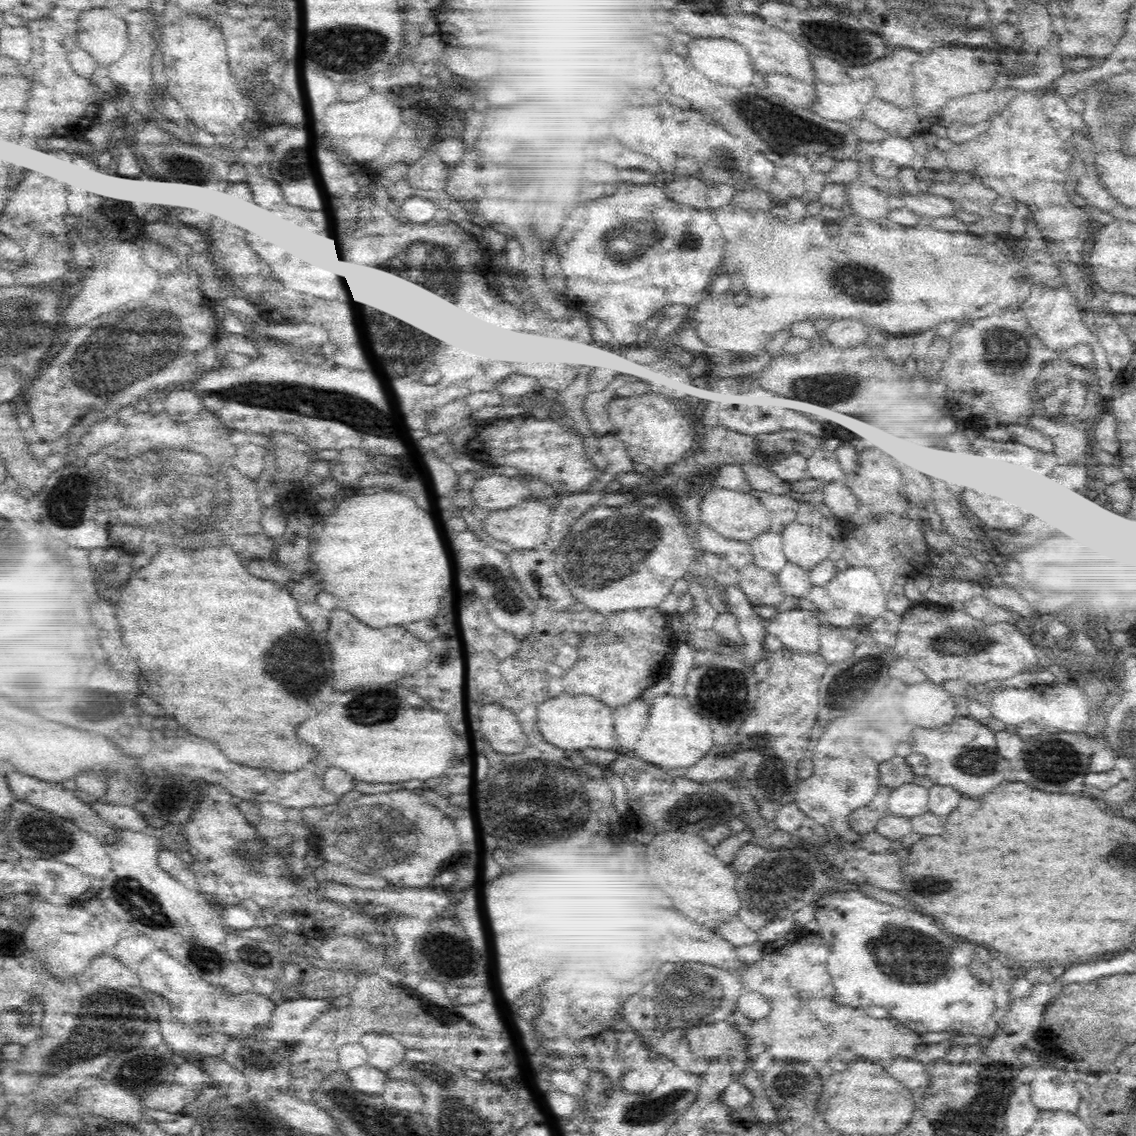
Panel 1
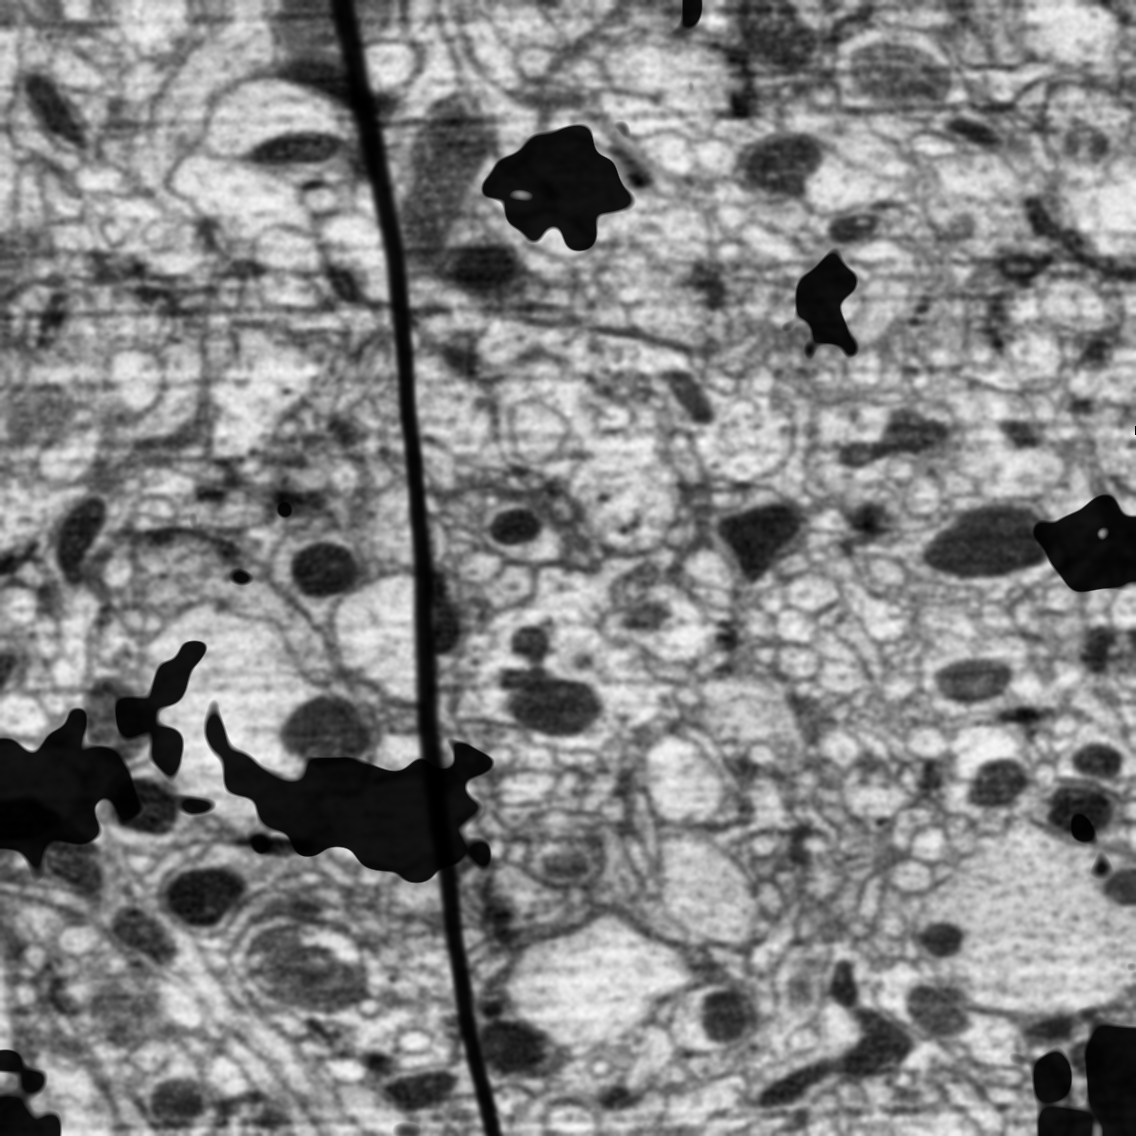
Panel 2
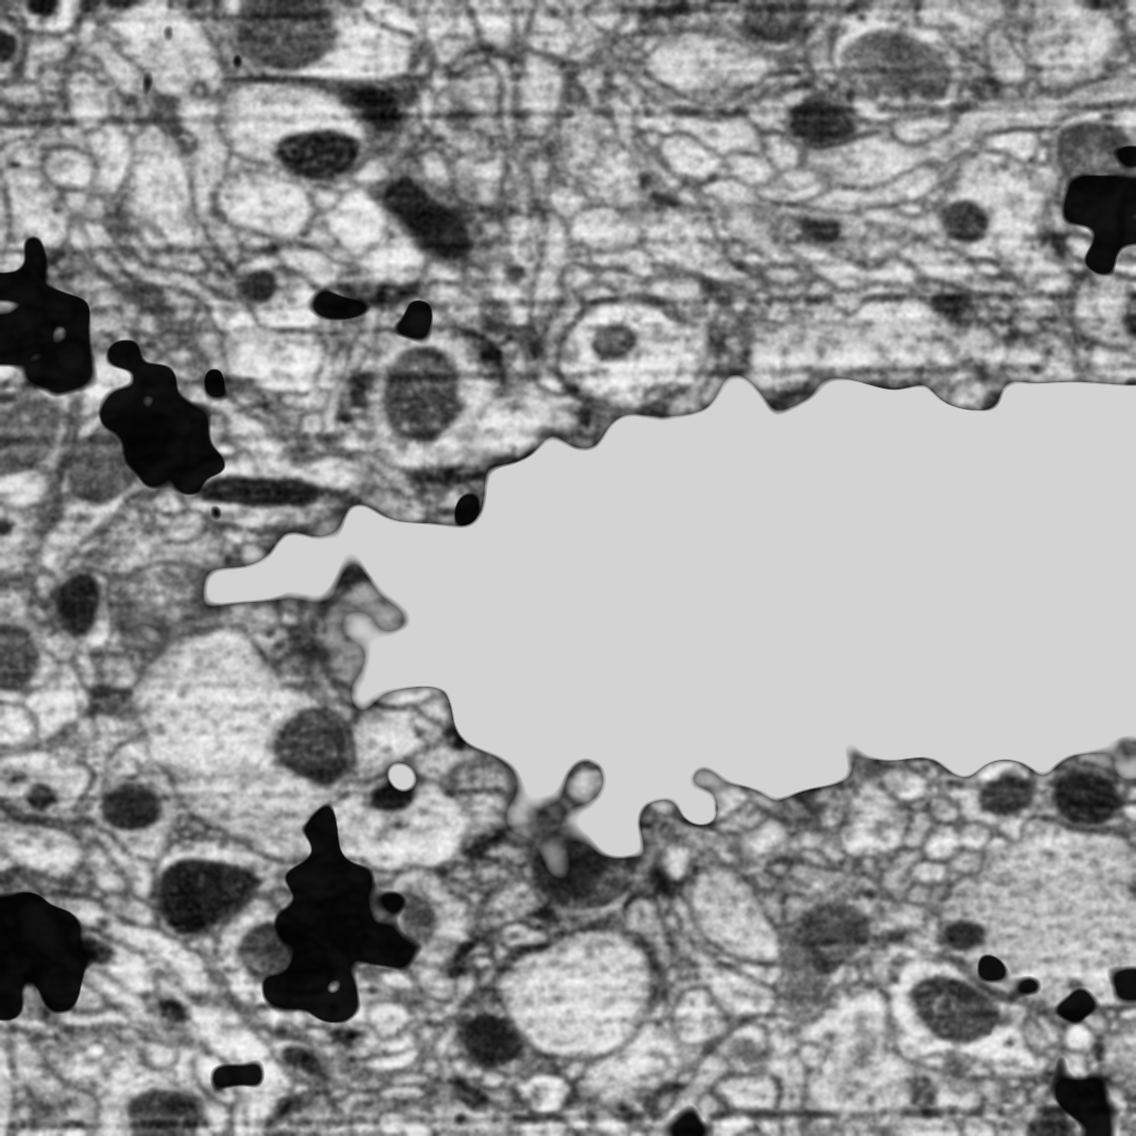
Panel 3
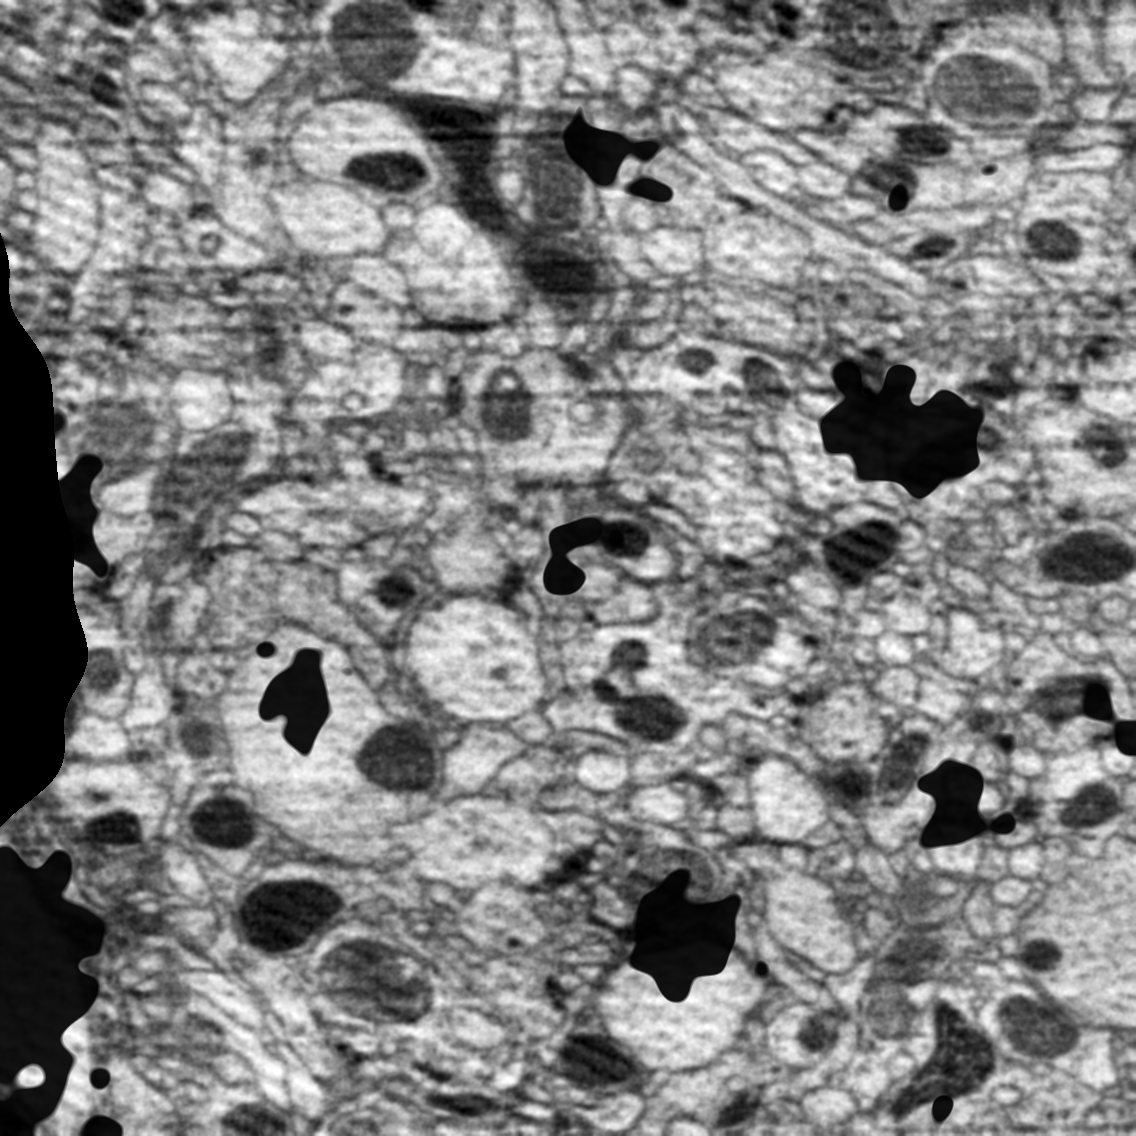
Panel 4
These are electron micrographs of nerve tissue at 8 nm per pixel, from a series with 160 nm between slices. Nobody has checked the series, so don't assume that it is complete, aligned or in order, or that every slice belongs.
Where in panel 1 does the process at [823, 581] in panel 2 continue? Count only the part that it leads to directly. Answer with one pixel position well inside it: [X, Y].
[804, 546]

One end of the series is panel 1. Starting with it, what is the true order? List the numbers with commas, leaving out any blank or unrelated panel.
1, 3, 4, 2

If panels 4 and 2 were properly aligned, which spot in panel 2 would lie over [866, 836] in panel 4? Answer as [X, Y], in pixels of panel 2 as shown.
[770, 819]

